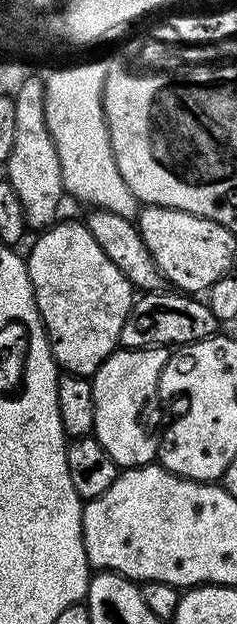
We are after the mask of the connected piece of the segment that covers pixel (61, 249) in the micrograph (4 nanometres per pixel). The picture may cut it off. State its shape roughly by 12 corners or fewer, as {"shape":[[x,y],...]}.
{"shape":[[87,222],[26,262],[56,366],[91,377],[120,347],[134,288]]}

